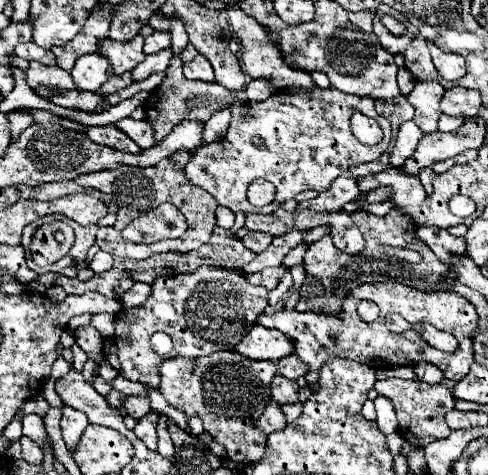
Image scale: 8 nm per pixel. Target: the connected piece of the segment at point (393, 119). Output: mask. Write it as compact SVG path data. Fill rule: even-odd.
M405 96L391 100L375 100L375 110L379 116L385 116L393 124L393 132L399 132L399 126L414 117L414 108Z

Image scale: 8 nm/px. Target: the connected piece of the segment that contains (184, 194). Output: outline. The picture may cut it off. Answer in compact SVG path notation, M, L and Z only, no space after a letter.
M161 160L159 164L155 166L149 166L149 168L141 168L141 166L125 166L121 164L119 168L115 170L103 170L103 172L91 172L91 174L83 174L75 180L77 184L83 184L83 186L89 186L89 188L95 188L103 194L109 194L115 204L119 206L119 212L117 212L117 222L113 224L115 230L123 230L131 218L137 218L141 216L143 212L151 210L151 208L157 208L159 204L163 202L171 202L173 206L177 206L183 216L187 218L187 224L189 224L189 230L191 232L185 232L181 238L177 240L169 240L169 242L157 242L157 244L151 244L151 246L137 246L133 242L127 242L125 238L121 238L121 232L105 232L107 228L101 228L97 232L97 244L101 250L109 252L111 256L121 256L121 258L133 258L133 260L143 260L151 254L157 254L157 252L171 252L171 250L177 250L177 252L189 252L189 250L197 250L201 244L205 244L209 240L209 236L213 234L213 228L217 226L215 222L215 208L217 208L217 200L203 188L199 186L193 186L181 168L175 168L175 164L171 164L171 160Z

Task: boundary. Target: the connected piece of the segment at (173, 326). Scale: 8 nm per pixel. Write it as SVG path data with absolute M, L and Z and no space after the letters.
M197 268L191 274L161 276L152 284L150 296L140 306L121 310L115 316L115 334L111 342L117 346L121 362L119 376L141 382L141 358L155 354L149 338L156 332L165 332L173 340L171 356L207 356L217 350L233 350L239 340L257 324L257 316L269 304L269 290L247 284L243 274L231 270Z

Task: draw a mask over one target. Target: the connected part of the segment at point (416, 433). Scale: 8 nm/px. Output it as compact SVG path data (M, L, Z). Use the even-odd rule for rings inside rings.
M387 378L387 380L377 380L375 390L395 404L397 420L399 420L399 432L405 438L405 442L425 448L429 442L447 438L451 434L451 428L445 422L445 414L453 410L455 400L453 394L443 386L443 384L427 384L421 380L401 380L401 378Z

